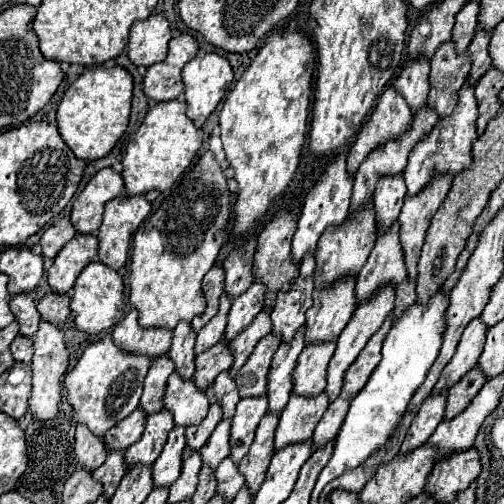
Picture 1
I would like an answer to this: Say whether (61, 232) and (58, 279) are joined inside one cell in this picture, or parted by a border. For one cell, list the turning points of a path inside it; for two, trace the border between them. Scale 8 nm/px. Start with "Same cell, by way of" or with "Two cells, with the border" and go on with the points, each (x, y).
Two cells, with the border (54, 260), (59, 251), (76, 234)

